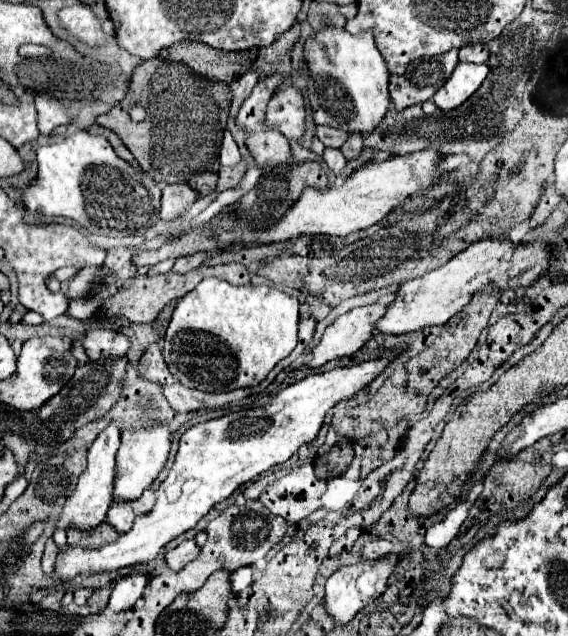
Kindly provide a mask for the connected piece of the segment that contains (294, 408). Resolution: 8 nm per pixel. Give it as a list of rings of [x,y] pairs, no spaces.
[[[400,343],[388,349],[378,359],[304,377],[302,381],[296,381],[282,389],[266,405],[266,409],[234,411],[220,419],[190,427],[180,439],[180,449],[170,475],[156,491],[158,499],[150,515],[138,517],[128,533],[120,535],[116,543],[104,545],[102,549],[88,551],[66,547],[66,551],[58,553],[54,565],[56,579],[54,575],[48,577],[48,585],[62,581],[80,581],[82,577],[98,571],[116,571],[122,567],[154,561],[166,543],[192,529],[216,503],[228,499],[240,485],[252,481],[274,465],[288,461],[302,445],[312,443],[324,423],[326,413],[336,403],[348,401],[358,391],[368,387],[406,349],[408,345]]]

